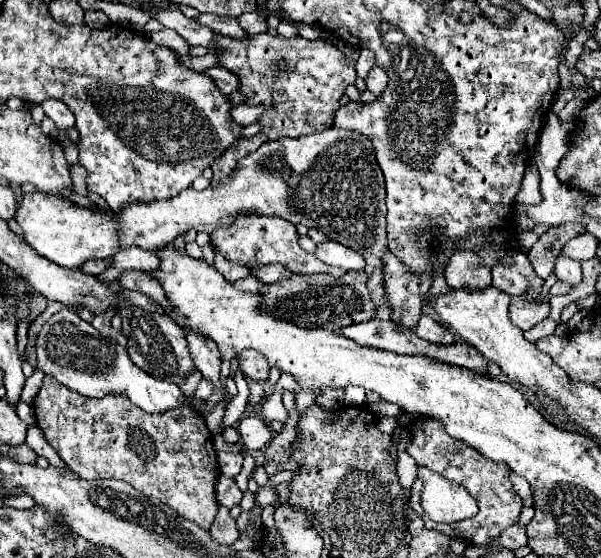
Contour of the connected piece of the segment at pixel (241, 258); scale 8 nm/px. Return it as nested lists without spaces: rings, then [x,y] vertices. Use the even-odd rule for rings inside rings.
[[[247,214],[239,216],[233,226],[229,228],[219,228],[213,232],[211,242],[215,248],[219,248],[231,262],[239,262],[243,266],[253,266],[253,264],[269,264],[269,262],[279,262],[283,264],[289,272],[301,275],[329,274],[334,278],[340,278],[345,274],[345,270],[329,266],[321,262],[317,256],[305,252],[299,242],[299,234],[295,226],[279,216],[257,216],[257,214]],[[295,262],[299,262],[295,266]]]

